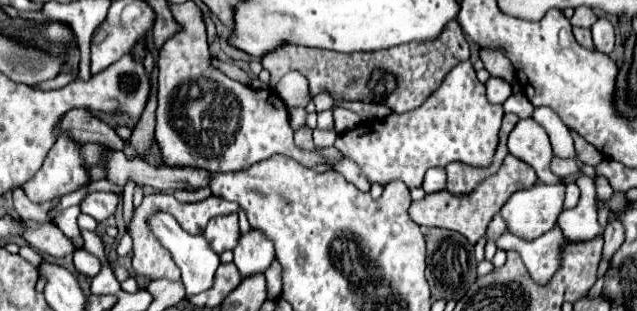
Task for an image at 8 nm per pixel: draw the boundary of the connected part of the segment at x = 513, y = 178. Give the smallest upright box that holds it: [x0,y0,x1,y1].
[408,154,538,244]

